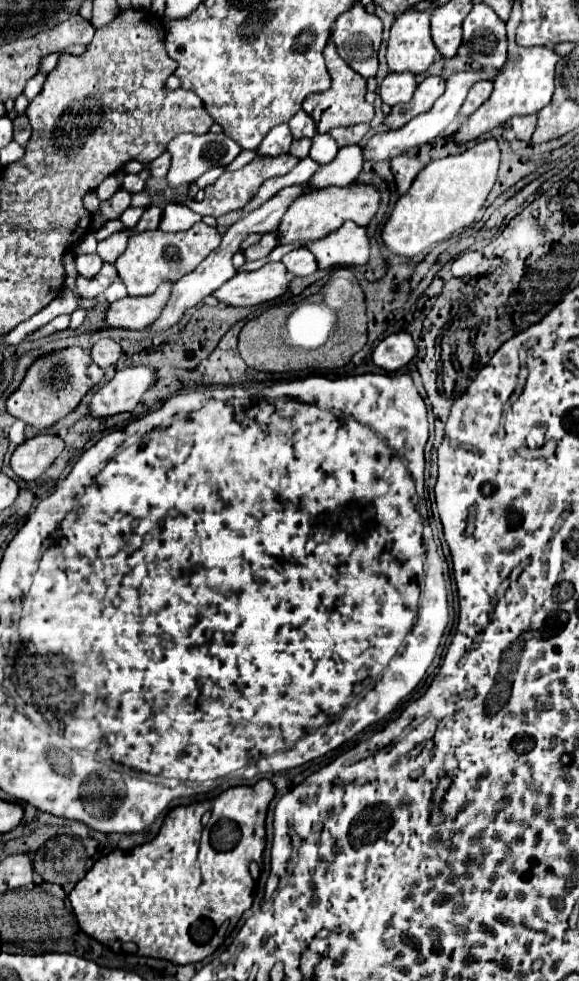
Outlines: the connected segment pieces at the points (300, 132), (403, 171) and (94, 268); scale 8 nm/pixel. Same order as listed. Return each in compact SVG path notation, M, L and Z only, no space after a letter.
M299 111L291 121L289 121L289 129L291 129L291 135L293 139L303 139L303 137L313 137L317 133L315 129L315 123L309 115L305 115L305 111Z
M399 155L391 159L391 169L397 181L397 189L399 195L405 195L409 191L409 187L413 185L413 181L417 179L417 175L423 169L423 163L419 163L415 157L407 157L407 155Z
M93 253L93 255L77 255L75 263L77 263L77 271L87 279L95 277L103 267L103 261L101 261L101 257L97 253Z

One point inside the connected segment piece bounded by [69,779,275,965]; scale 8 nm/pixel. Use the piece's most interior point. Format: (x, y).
(177, 897)

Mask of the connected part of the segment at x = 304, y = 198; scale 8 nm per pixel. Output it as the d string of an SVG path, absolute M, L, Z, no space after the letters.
M351 183L347 187L325 187L319 191L299 195L289 205L289 209L283 215L283 221L279 225L281 245L293 243L293 241L321 239L327 233L339 229L345 221L355 221L357 225L367 227L379 209L379 201L381 201L381 195L375 189L375 185L365 185L365 183Z

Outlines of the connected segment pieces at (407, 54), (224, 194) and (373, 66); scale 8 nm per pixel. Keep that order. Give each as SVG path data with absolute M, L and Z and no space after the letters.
M409 9L403 15L399 15L391 27L391 37L387 43L389 71L395 71L395 73L409 71L417 75L417 73L427 71L429 65L435 61L435 57L437 57L437 47L433 45L431 33L429 33L429 11Z
M279 155L277 159L253 159L251 163L247 163L245 167L241 167L241 169L237 169L237 171L227 171L227 173L223 173L213 185L209 185L209 187L205 189L205 199L203 199L203 201L183 199L181 195L171 197L169 201L187 205L189 209L193 209L193 211L199 213L199 215L219 217L219 215L225 215L225 213L243 209L243 207L251 201L251 197L257 193L257 189L263 185L263 181L267 181L267 179L271 179L271 177L285 175L285 173L289 173L295 165L297 165L297 159L291 157L291 155Z
M361 3L343 13L335 21L333 43L339 57L361 77L369 79L377 73L377 51L381 45L383 23L377 15L369 15Z

